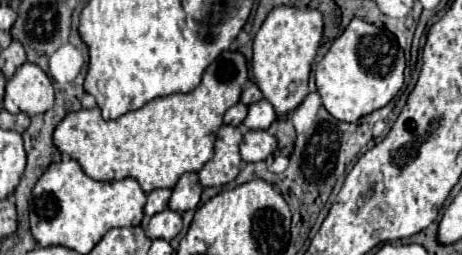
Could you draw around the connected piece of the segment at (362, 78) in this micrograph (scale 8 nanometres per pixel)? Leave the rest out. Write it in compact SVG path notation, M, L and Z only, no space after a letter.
M352 19L346 31L316 65L314 75L326 111L338 121L358 121L360 117L388 105L400 91L404 83L404 51L390 31L362 19Z

